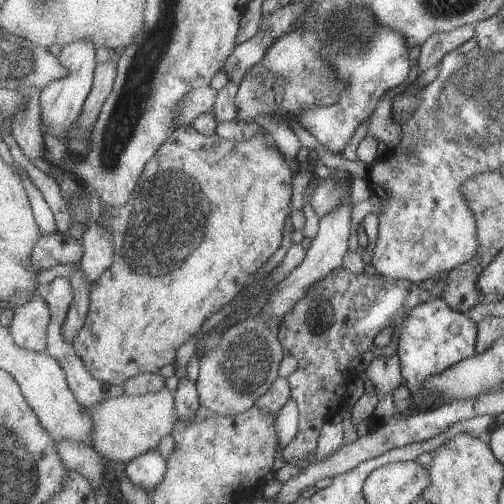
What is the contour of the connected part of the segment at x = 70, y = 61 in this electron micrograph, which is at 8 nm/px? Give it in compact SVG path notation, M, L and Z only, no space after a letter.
M77 40L77 42L72 42L63 47L58 57L61 64L69 70L69 74L65 78L53 80L41 93L41 116L44 134L50 134L67 143L70 140L67 138L69 128L79 120L85 101L89 94L91 94L99 62L97 62L97 48L95 48L93 40Z

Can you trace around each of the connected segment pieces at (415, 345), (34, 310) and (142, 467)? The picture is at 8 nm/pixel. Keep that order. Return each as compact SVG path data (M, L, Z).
M445 297L423 302L414 311L409 312L401 327L398 355L412 396L421 396L425 388L423 384L427 384L431 376L439 376L461 360L475 356L478 336L478 323L473 322L468 314L451 308Z
M39 290L31 302L15 310L10 329L15 342L35 352L45 353L48 347L48 328L52 312L45 299L46 290Z
M149 450L147 454L141 454L135 458L127 467L127 474L131 476L133 484L143 486L143 490L150 492L166 479L168 467L168 458L165 458L159 450Z

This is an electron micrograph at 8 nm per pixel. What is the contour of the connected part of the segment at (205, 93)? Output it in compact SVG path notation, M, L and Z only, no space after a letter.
M201 87L197 90L189 92L179 108L179 116L177 116L177 122L173 124L175 129L181 128L181 126L191 126L194 120L197 120L199 116L210 113L215 106L215 100L217 100L217 94L219 89Z

